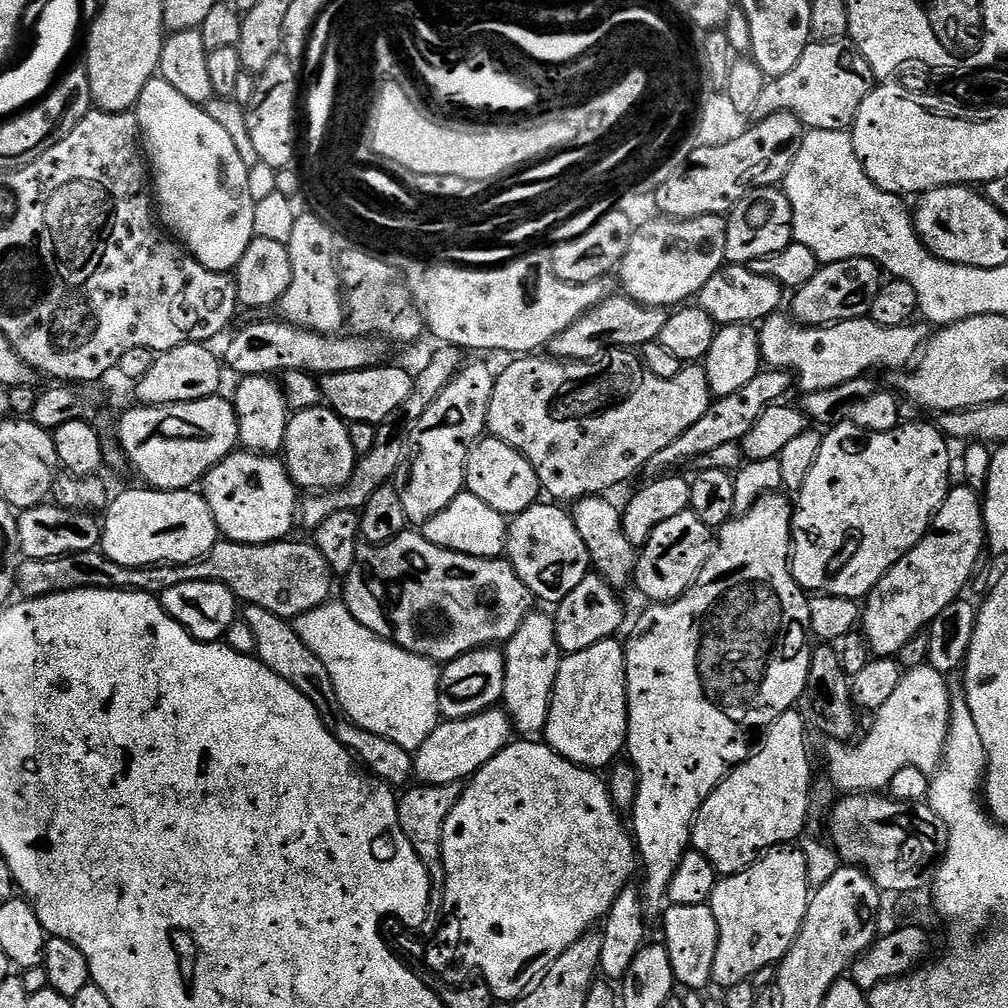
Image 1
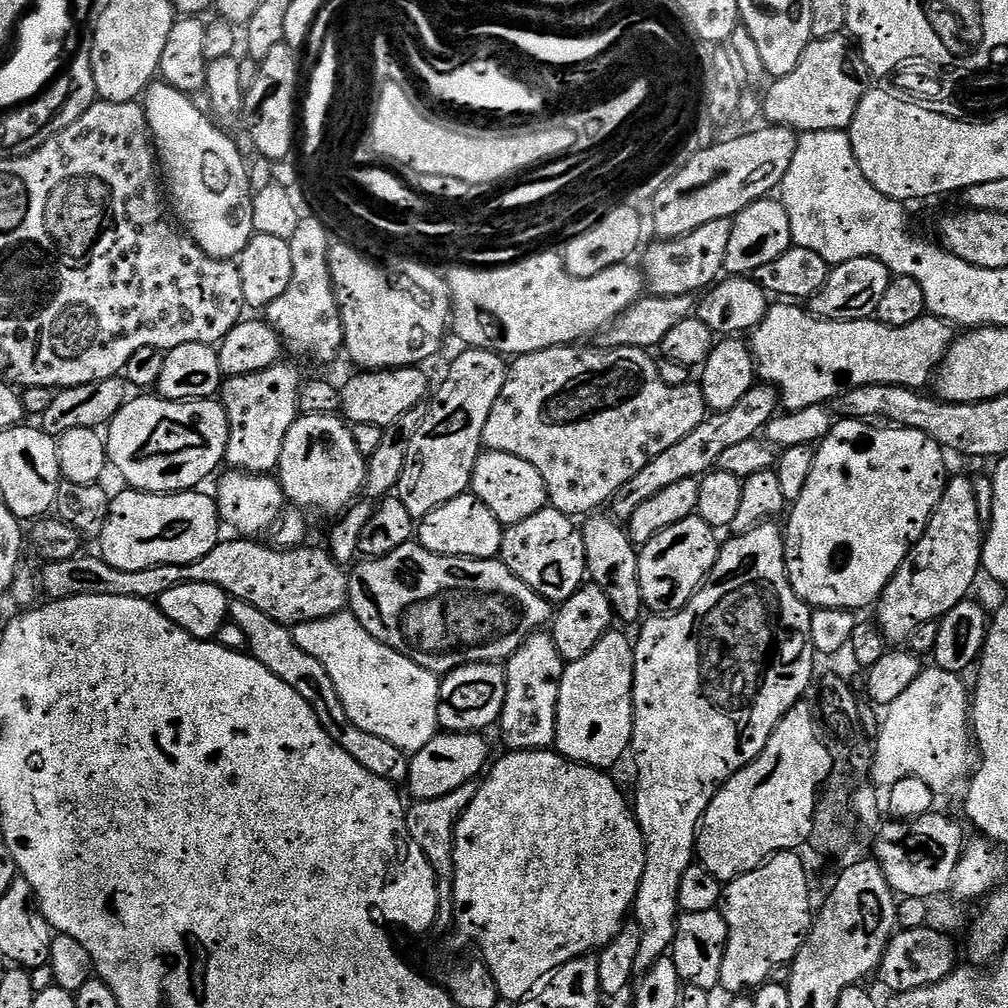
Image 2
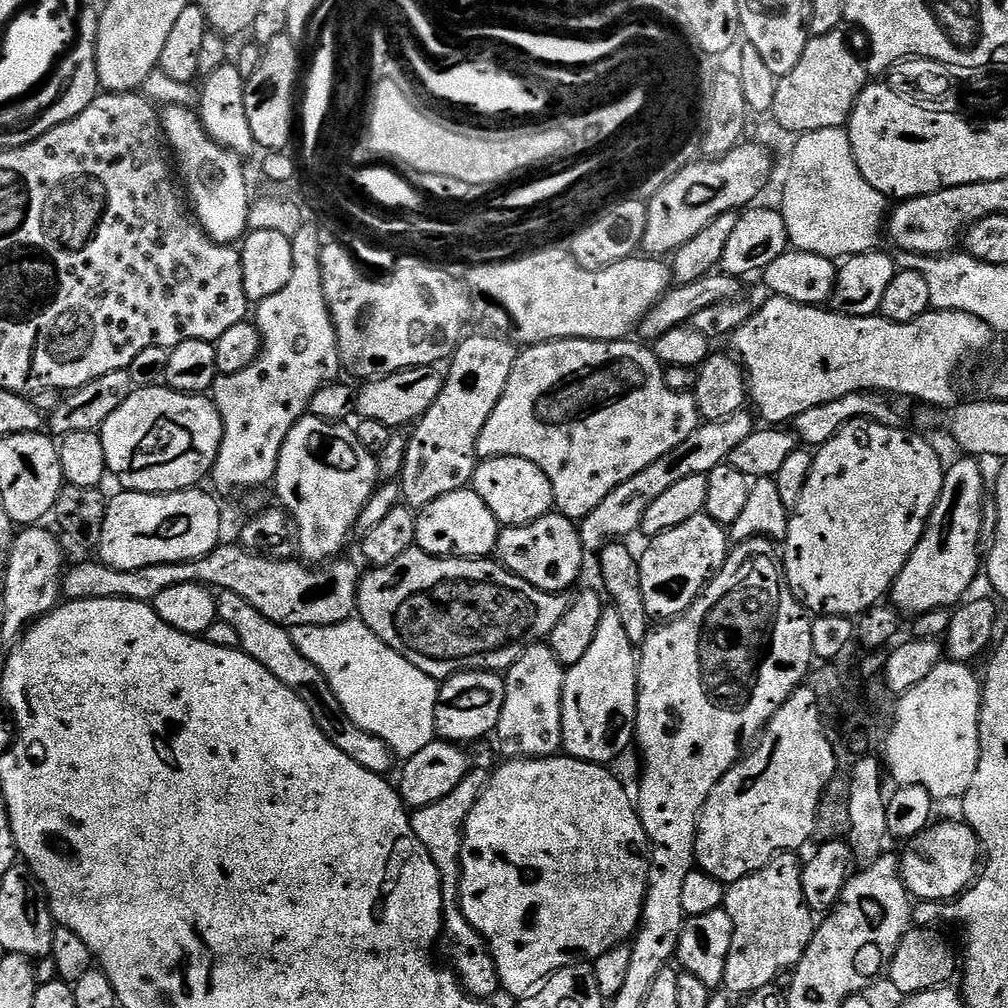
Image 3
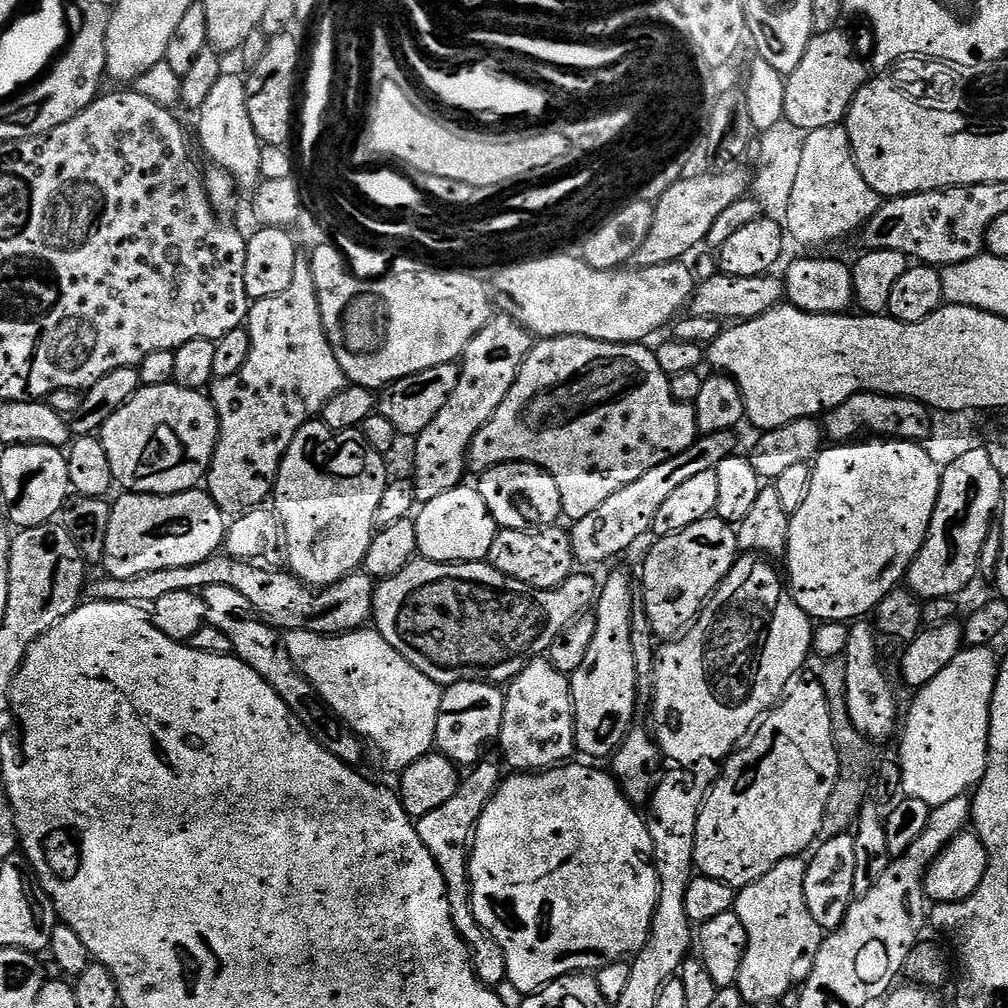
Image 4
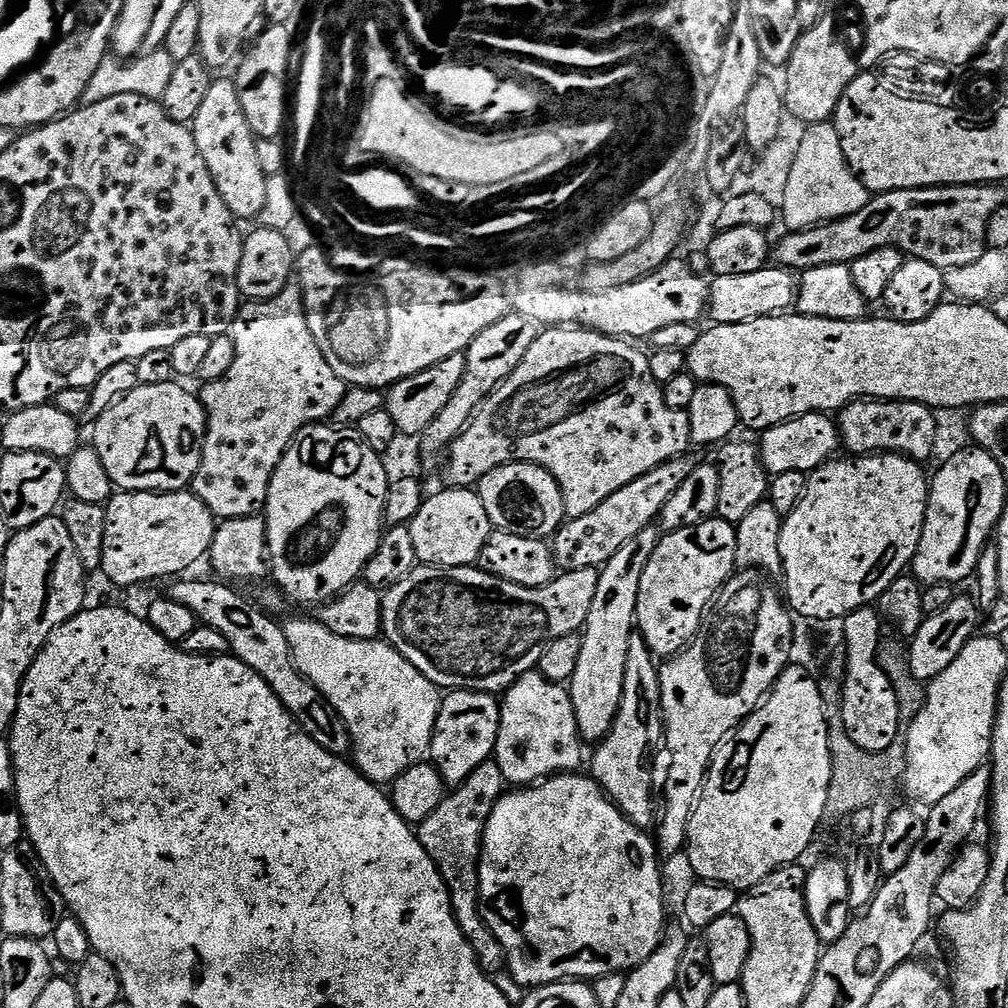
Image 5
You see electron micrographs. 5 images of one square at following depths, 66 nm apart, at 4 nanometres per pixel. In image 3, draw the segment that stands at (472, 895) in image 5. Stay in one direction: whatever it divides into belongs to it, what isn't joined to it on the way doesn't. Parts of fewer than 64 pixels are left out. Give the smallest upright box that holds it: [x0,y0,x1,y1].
[410,767,501,1002]

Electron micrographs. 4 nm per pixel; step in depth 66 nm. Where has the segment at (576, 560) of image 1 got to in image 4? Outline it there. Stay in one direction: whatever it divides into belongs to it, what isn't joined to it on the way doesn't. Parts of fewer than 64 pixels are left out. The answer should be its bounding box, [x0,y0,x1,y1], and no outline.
[487,526,574,588]

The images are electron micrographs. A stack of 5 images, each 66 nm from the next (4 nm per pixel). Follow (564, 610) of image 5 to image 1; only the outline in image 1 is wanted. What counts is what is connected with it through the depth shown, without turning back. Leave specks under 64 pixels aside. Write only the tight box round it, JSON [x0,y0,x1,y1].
[343,530,530,666]

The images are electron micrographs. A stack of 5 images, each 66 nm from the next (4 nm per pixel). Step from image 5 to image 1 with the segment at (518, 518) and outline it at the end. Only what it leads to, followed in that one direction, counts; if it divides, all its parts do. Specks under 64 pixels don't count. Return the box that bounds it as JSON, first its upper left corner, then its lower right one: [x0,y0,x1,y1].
[464,438,541,518]

